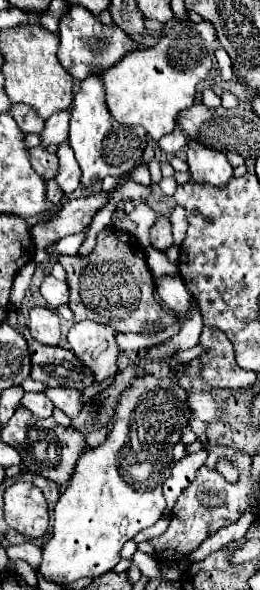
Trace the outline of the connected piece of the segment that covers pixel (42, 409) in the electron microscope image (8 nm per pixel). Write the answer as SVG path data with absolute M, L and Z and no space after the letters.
M25 393L25 397L21 399L21 403L35 415L35 417L51 417L55 405L51 403L51 399L47 399L47 395L43 393Z

